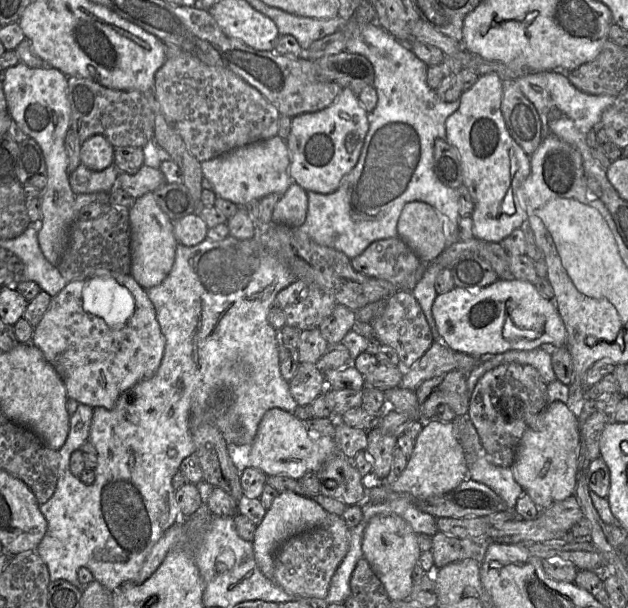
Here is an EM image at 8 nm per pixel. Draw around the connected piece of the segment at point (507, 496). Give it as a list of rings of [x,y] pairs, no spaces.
[[[467,417],[464,423],[475,453],[475,461],[468,469],[468,477],[491,488],[503,499],[507,510],[514,510],[518,498],[523,493],[523,488],[515,481],[512,468],[499,467],[490,463],[470,418]]]

